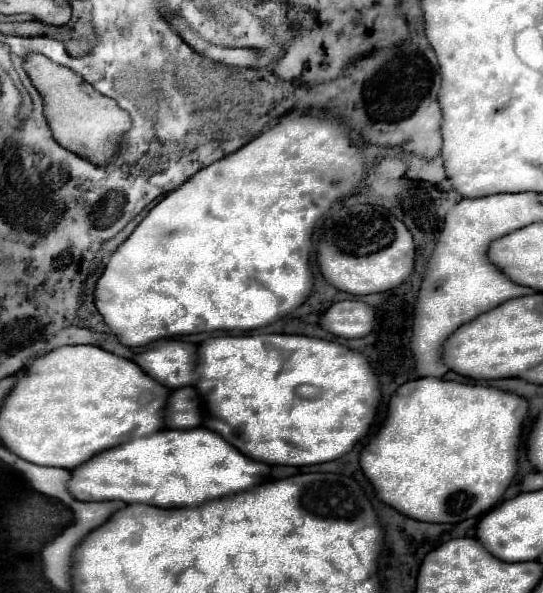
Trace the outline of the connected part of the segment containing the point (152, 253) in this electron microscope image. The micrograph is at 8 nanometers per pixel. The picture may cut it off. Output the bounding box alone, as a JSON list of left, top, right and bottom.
[95,111,367,347]

